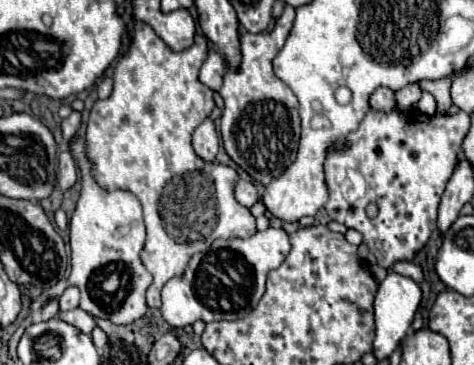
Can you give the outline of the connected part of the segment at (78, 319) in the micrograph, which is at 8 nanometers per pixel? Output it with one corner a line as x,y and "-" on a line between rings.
75,308
75,310
69,310
69,312
61,312
59,318
65,320
67,324
79,328
85,334
91,334
91,330
97,326
95,320
93,320
93,316
85,314
85,310
81,310
81,308

